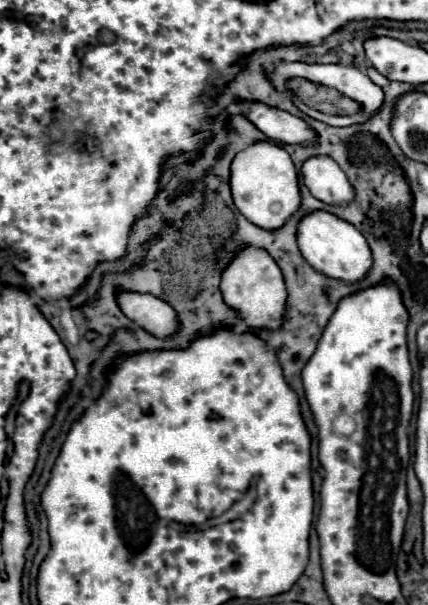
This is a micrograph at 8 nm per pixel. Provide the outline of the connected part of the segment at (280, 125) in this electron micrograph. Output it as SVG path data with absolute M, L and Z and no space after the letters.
M247 102L247 106L241 112L247 120L251 120L267 138L275 142L287 142L287 144L303 144L313 140L313 132L303 124L301 118L261 104L261 102Z

